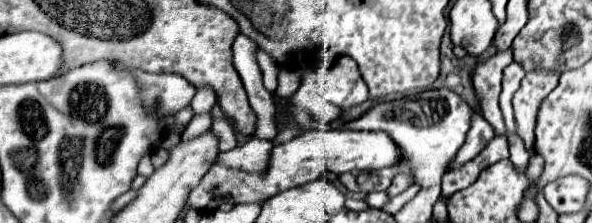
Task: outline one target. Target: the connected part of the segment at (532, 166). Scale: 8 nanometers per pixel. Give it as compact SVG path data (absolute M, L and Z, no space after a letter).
M530 151L530 163L528 163L528 167L526 167L526 173L530 175L530 179L538 179L538 175L542 173L542 159L538 159L538 155L534 155L532 151Z

